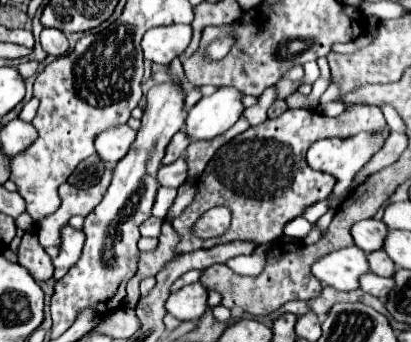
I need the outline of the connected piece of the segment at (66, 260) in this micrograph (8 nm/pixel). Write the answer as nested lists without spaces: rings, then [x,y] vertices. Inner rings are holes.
[[[66,225],[62,229],[62,245],[60,245],[60,255],[54,259],[54,277],[60,279],[68,273],[70,267],[76,265],[80,253],[82,253],[82,245],[84,245],[84,233],[72,229],[70,225]]]

